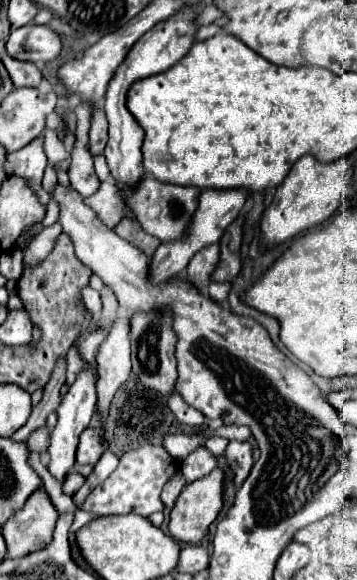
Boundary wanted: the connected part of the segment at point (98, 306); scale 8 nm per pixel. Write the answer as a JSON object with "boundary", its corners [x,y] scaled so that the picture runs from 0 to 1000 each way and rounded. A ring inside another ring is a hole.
{"boundary":[[[241,497],[241,500],[230,503],[230,517],[235,517],[241,531],[246,531],[263,545],[275,545],[275,541],[286,538],[286,517],[280,517],[280,507],[275,507],[269,500]]]}

